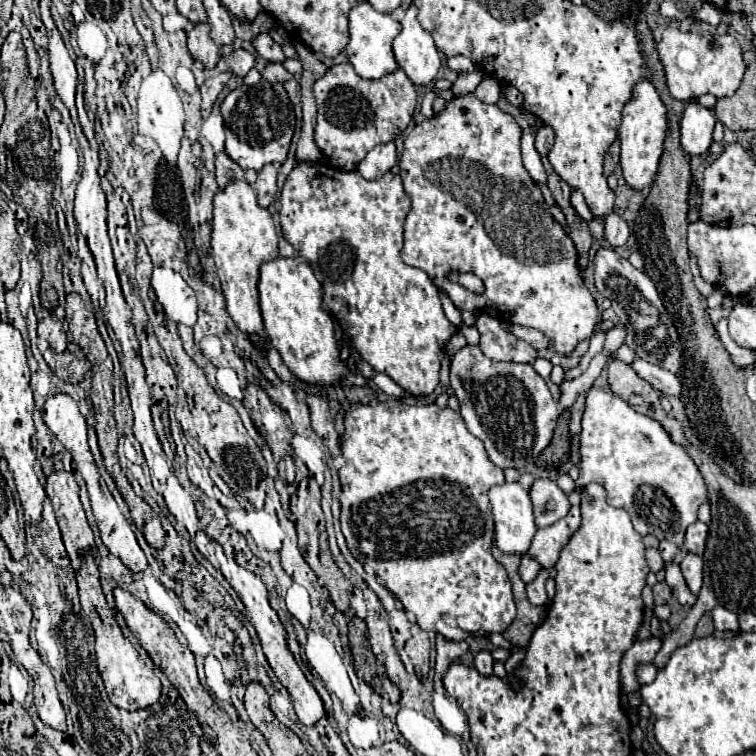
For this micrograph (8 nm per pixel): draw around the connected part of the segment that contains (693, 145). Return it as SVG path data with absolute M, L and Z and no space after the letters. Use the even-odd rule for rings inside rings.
M694 102L686 106L686 112L680 122L680 136L682 136L680 144L690 158L702 156L710 150L714 124L716 124L716 118L712 110Z

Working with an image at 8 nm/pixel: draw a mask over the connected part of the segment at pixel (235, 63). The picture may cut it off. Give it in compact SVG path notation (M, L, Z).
M234 50L228 64L238 78L244 78L254 68L254 56L248 50Z

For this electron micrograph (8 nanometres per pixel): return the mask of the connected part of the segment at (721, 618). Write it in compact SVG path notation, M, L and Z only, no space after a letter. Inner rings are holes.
M718 606L718 608L714 608L712 618L714 618L716 630L732 630L732 632L738 632L738 616L732 610L726 610L726 608Z

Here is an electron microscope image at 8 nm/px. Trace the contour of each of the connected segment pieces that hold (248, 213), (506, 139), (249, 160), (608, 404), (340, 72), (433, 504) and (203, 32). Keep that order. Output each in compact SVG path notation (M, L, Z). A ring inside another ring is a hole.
M234 180L226 184L214 196L214 212L212 212L212 258L216 262L216 274L222 282L222 292L226 298L228 314L234 324L254 338L254 342L266 344L266 358L270 358L272 370L282 378L282 382L292 380L290 368L282 362L280 354L268 344L264 336L260 306L258 306L258 268L266 260L274 260L278 256L278 236L274 230L274 220L270 212L256 202L256 192L244 180Z
M468 94L468 96L460 96L460 98L452 98L446 108L424 120L422 124L414 126L412 132L404 138L404 152L400 156L400 176L402 176L402 182L404 182L404 192L406 196L410 198L412 206L410 206L410 212L406 216L406 224L404 224L404 248L402 248L402 260L408 264L408 266L414 266L414 268L420 268L424 270L432 280L434 284L444 290L448 294L448 298L454 302L454 306L458 310L468 310L468 312L484 312L484 314L490 314L492 318L498 318L500 322L506 322L506 324L518 324L518 326L528 326L528 328L536 328L540 332L544 332L548 338L552 338L552 346L550 350L552 352L558 352L562 356L568 356L578 342L582 342L584 338L592 336L596 332L596 318L598 318L598 308L596 308L596 302L594 298L590 296L590 290L584 286L584 280L582 280L582 274L576 266L576 254L574 254L574 244L570 242L568 234L564 232L564 228L550 216L548 212L548 206L542 198L542 192L540 188L536 186L536 182L530 178L530 174L526 172L526 168L522 166L522 160L520 160L520 128L516 124L516 120L502 112L496 104L490 106L490 104L484 104L480 102L474 94ZM450 270L458 270L458 272L470 272L470 274L476 274L482 282L484 282L484 292L482 294L474 294L470 290L466 290L464 286L460 284L454 284L446 278L446 274Z
M260 82L256 86L242 84L226 96L220 110L226 126L224 150L242 170L254 168L256 172L260 172L262 166L268 162L282 164L286 160L296 118L294 118L290 98L280 82L278 84Z
M590 386L582 416L580 456L580 476L576 480L578 488L584 488L590 482L602 484L608 492L608 504L624 508L630 514L636 532L642 536L654 534L658 540L670 540L676 546L682 546L686 526L696 520L696 510L708 500L708 494L704 478L698 472L694 460L682 446L672 442L668 432L656 420L634 412L630 404L620 396L604 392L598 386ZM640 484L658 486L672 500L678 514L676 530L662 530L638 514L636 492L640 490Z
M336 64L314 84L314 96L318 102L316 146L334 168L346 172L356 170L358 162L376 144L386 144L400 136L416 108L414 84L402 70L394 70L380 80L364 80L350 64Z
M390 398L388 402L378 402L378 404L366 404L366 406L356 406L344 416L344 436L340 442L342 456L346 460L346 466L338 472L340 474L340 524L342 524L342 534L346 538L346 546L352 552L352 556L374 570L374 574L384 582L384 586L404 604L404 610L414 616L416 624L426 630L426 632L438 632L446 640L452 642L462 642L468 636L492 636L492 634L504 634L510 624L516 618L516 606L514 606L514 596L512 596L512 584L508 578L506 568L494 560L490 546L494 540L494 518L490 512L490 502L488 502L488 490L494 484L504 482L504 472L502 468L494 466L486 458L486 450L478 438L474 438L468 428L464 418L458 412L452 412L450 408L438 408L436 404L418 404L418 406L408 406L396 398Z
M208 22L194 24L194 28L188 32L188 50L192 58L200 60L206 68L214 68L220 58L220 52L208 34L210 34Z

